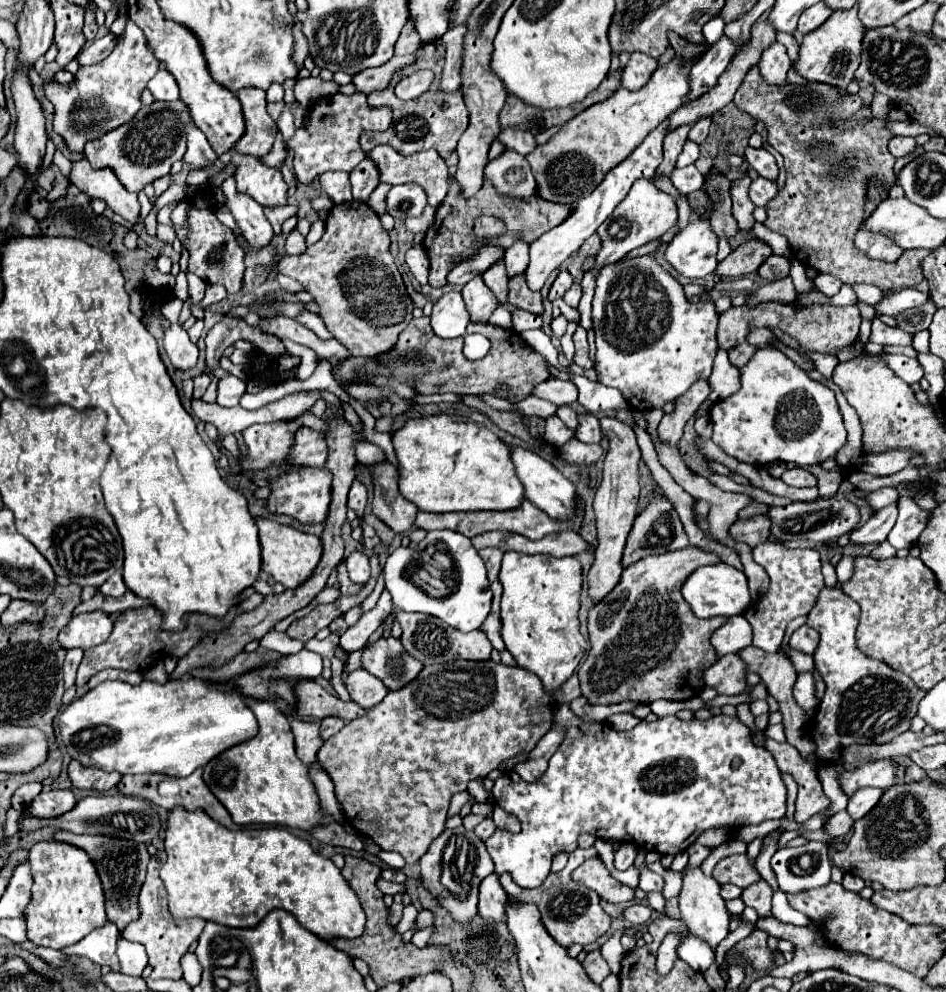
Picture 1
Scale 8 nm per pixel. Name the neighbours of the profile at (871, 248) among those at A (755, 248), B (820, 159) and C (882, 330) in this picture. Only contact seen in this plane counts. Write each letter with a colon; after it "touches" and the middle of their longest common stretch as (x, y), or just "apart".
A: apart
B: touches (869, 256)
C: apart

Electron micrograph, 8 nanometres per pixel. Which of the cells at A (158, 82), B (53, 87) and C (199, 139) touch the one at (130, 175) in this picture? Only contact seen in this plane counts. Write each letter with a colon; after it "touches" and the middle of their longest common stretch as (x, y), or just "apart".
A: touches (167, 101)
B: touches (111, 130)
C: touches (185, 139)

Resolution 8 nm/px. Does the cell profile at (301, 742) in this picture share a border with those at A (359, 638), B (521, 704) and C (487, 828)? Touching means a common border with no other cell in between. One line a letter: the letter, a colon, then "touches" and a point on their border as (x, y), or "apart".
A: apart
B: touches (318, 750)
C: apart

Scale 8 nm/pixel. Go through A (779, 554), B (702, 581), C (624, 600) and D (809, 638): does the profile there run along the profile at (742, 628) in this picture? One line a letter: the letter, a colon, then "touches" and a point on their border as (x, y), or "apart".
A: touches (750, 626)
B: touches (734, 615)
C: touches (712, 635)
D: apart

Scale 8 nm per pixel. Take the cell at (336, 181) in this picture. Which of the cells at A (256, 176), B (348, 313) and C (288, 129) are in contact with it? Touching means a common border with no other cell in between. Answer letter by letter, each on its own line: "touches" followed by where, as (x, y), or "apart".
A: apart
B: touches (343, 202)
C: apart

